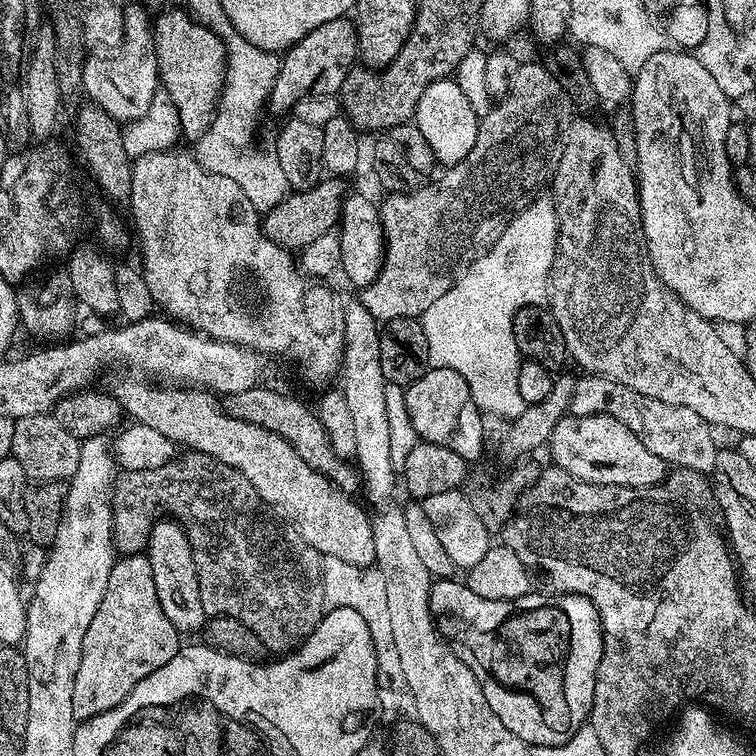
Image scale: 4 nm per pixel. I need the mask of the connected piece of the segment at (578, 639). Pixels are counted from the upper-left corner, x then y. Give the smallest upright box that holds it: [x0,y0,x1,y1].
[560,594,604,741]

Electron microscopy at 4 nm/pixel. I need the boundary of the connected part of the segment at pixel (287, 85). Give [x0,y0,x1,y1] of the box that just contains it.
[267,19,358,113]

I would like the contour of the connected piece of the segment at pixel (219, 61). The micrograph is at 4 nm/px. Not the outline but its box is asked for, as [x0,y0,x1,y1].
[152,6,228,138]

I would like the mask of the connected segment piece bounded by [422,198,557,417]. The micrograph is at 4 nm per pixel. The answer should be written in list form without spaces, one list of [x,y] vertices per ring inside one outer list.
[[[536,198],[519,209],[509,219],[500,236],[483,249],[453,279],[450,290],[434,302],[434,306],[423,309],[422,340],[426,345],[426,360],[432,368],[453,368],[465,378],[480,383],[478,404],[489,417],[504,416],[508,408],[503,404],[504,392],[511,393],[514,388],[514,364],[512,368],[512,319],[520,308],[540,306],[548,299],[548,276],[556,257],[556,205],[551,199]]]

